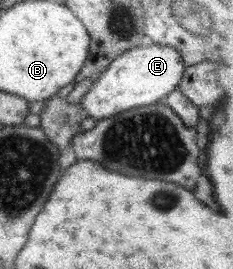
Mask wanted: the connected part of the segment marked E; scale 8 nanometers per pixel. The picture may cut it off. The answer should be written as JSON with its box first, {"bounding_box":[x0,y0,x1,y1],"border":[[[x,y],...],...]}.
{"bounding_box":[80,43,185,119],"border":[[[151,43],[149,46],[137,46],[126,50],[108,65],[108,69],[93,82],[92,88],[82,98],[80,104],[84,109],[84,116],[90,116],[92,119],[106,119],[106,117],[116,115],[121,111],[161,103],[168,94],[177,89],[185,74],[185,68],[182,56],[173,47],[167,45]]]}

